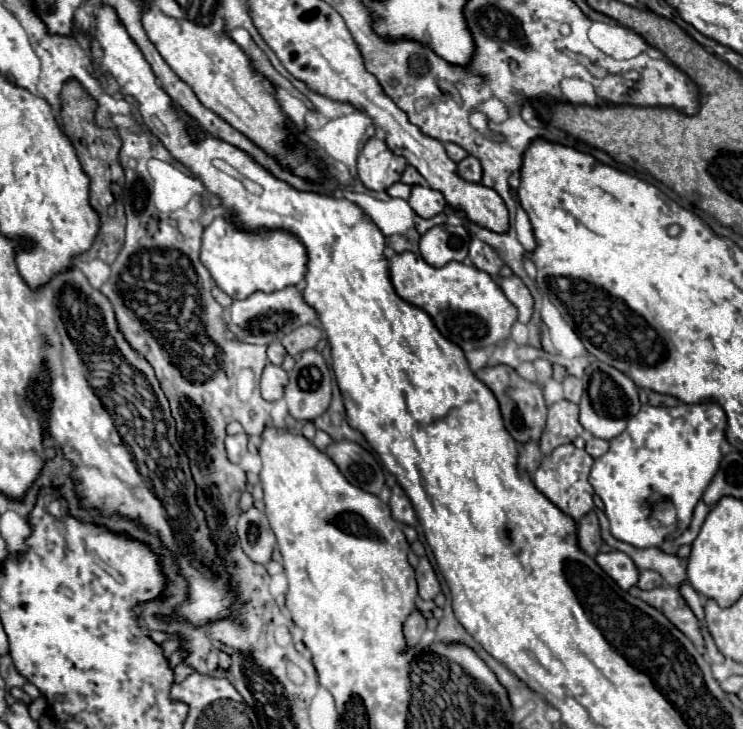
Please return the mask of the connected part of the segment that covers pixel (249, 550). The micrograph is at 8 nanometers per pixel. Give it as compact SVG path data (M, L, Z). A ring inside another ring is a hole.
M257 507L243 511L237 521L237 537L239 537L241 549L255 563L265 565L271 561L271 551L275 547L275 535L263 511L259 511Z

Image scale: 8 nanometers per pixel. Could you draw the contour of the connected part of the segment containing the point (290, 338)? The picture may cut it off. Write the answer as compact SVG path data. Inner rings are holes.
M303 325L303 327L291 331L289 335L285 335L281 339L281 343L283 343L283 347L287 349L287 353L291 357L297 357L299 353L303 353L307 349L315 349L317 343L319 343L319 339L321 339L321 335L323 333L321 333L319 327L315 327L315 325Z

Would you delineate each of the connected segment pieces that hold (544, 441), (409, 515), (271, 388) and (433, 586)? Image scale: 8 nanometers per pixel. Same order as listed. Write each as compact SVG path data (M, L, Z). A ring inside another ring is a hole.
M557 401L549 407L547 427L539 441L541 453L551 455L551 451L563 443L571 443L579 435L583 435L583 427L579 423L579 407L571 401Z
M395 485L395 487L391 489L389 507L391 507L391 513L393 513L393 517L395 517L397 521L401 521L401 523L405 523L405 525L413 525L413 527L417 525L417 515L415 515L415 511L413 511L413 505L411 505L409 497L405 495L405 491L403 491L399 485Z
M267 363L261 375L261 395L267 401L277 401L283 397L283 389L287 385L287 373L283 367Z
M427 557L419 559L419 565L417 565L415 573L417 573L419 597L421 599L435 599L435 595L441 591L441 587L439 587L439 581L437 581L435 571L433 571L431 563L427 561Z

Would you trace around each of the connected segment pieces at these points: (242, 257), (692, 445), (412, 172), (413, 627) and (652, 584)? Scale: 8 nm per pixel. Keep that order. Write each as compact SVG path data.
M215 217L203 231L201 263L209 269L217 287L231 299L245 299L255 291L273 293L289 285L299 285L305 277L307 251L297 237L285 231L241 231L227 217Z
M715 401L677 407L653 407L643 405L639 413L629 421L627 429L611 439L609 451L595 459L589 473L589 483L605 505L605 515L613 537L625 541L633 547L659 547L677 535L679 527L691 523L693 509L701 499L707 483L711 483L715 471L721 463L721 443L725 441L727 417L725 411Z
M407 165L407 169L401 175L401 183L407 183L407 185L427 185L427 181L419 175L419 171L413 165Z
M415 609L415 611L407 617L407 621L403 623L403 635L405 635L407 651L411 651L411 649L419 643L419 639L421 639L421 635L423 635L425 629L427 629L425 617Z
M641 571L639 573L639 589L655 589L663 585L663 577L657 571Z

